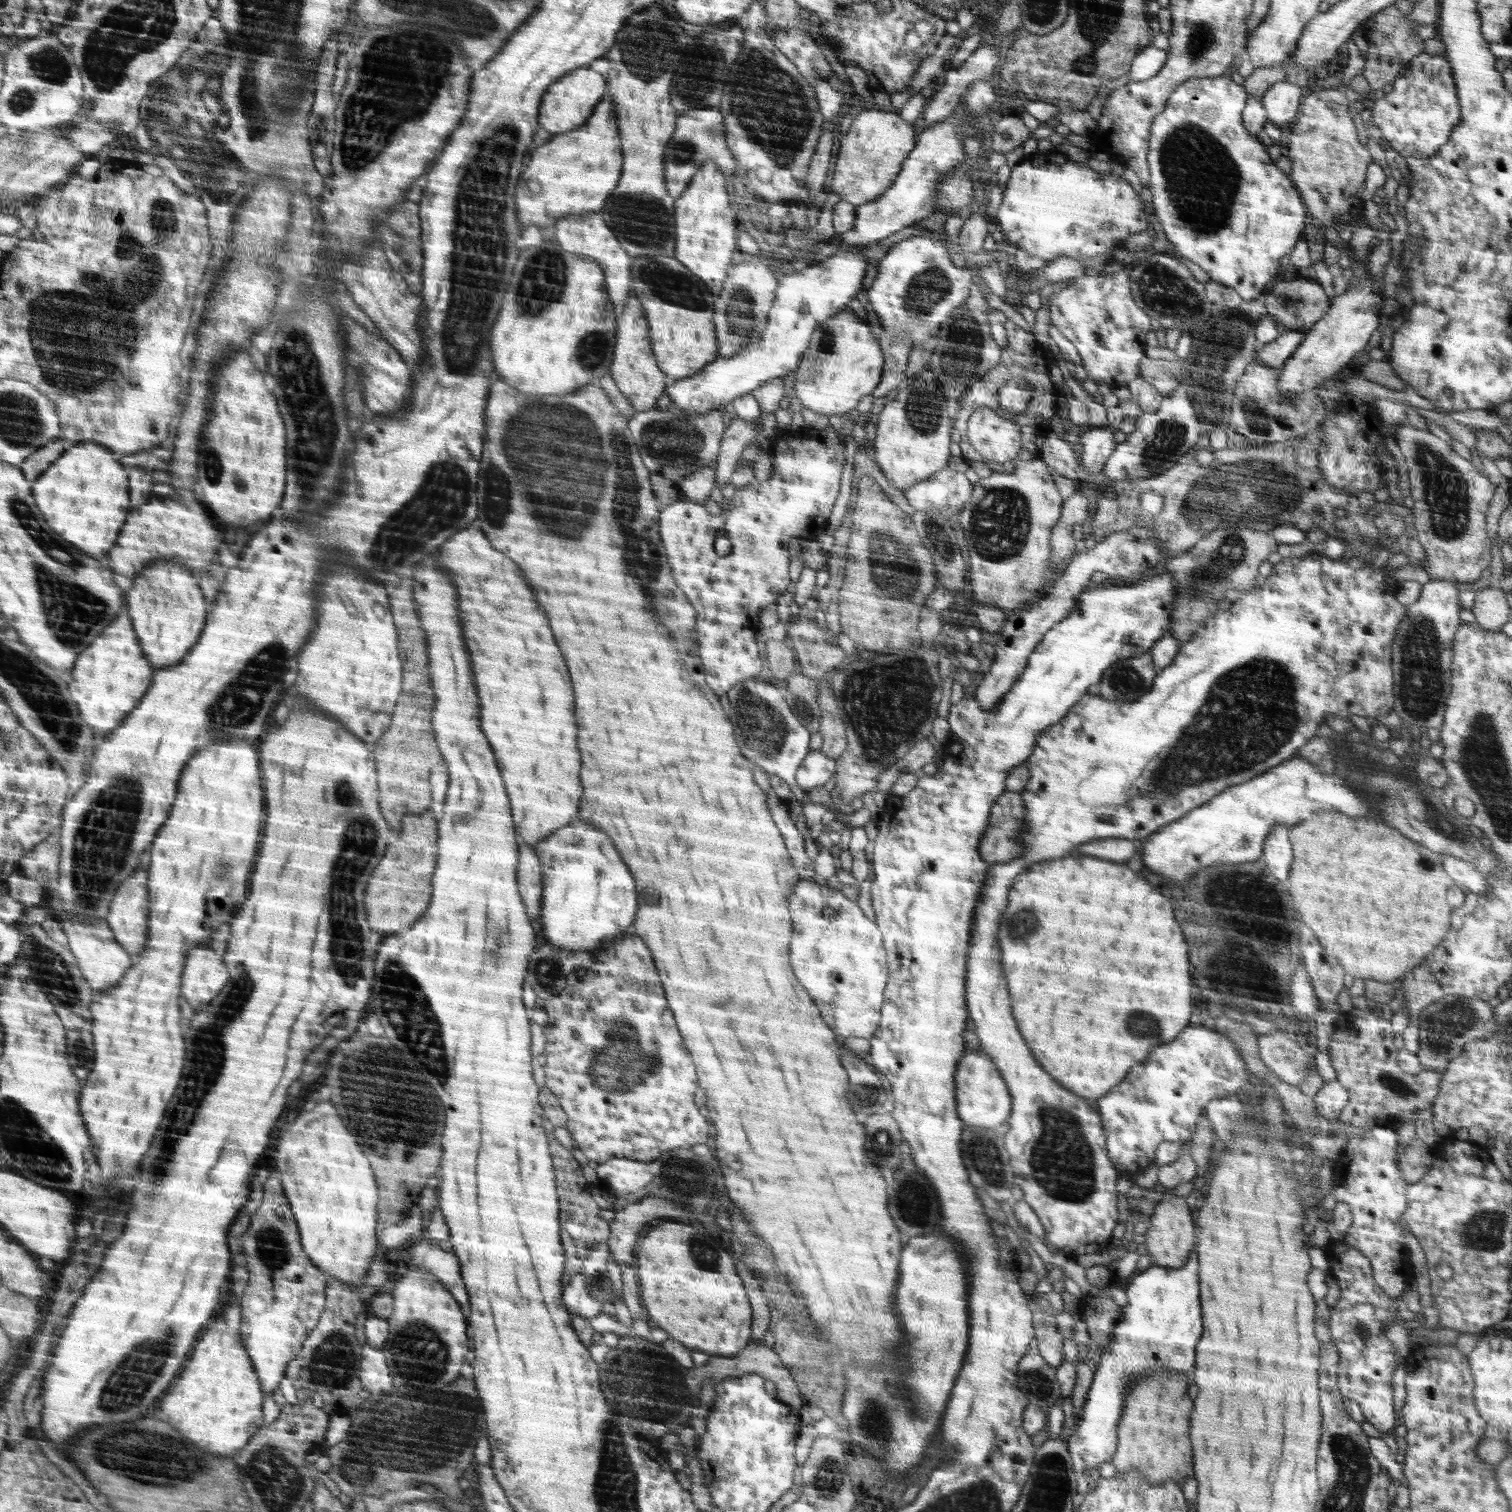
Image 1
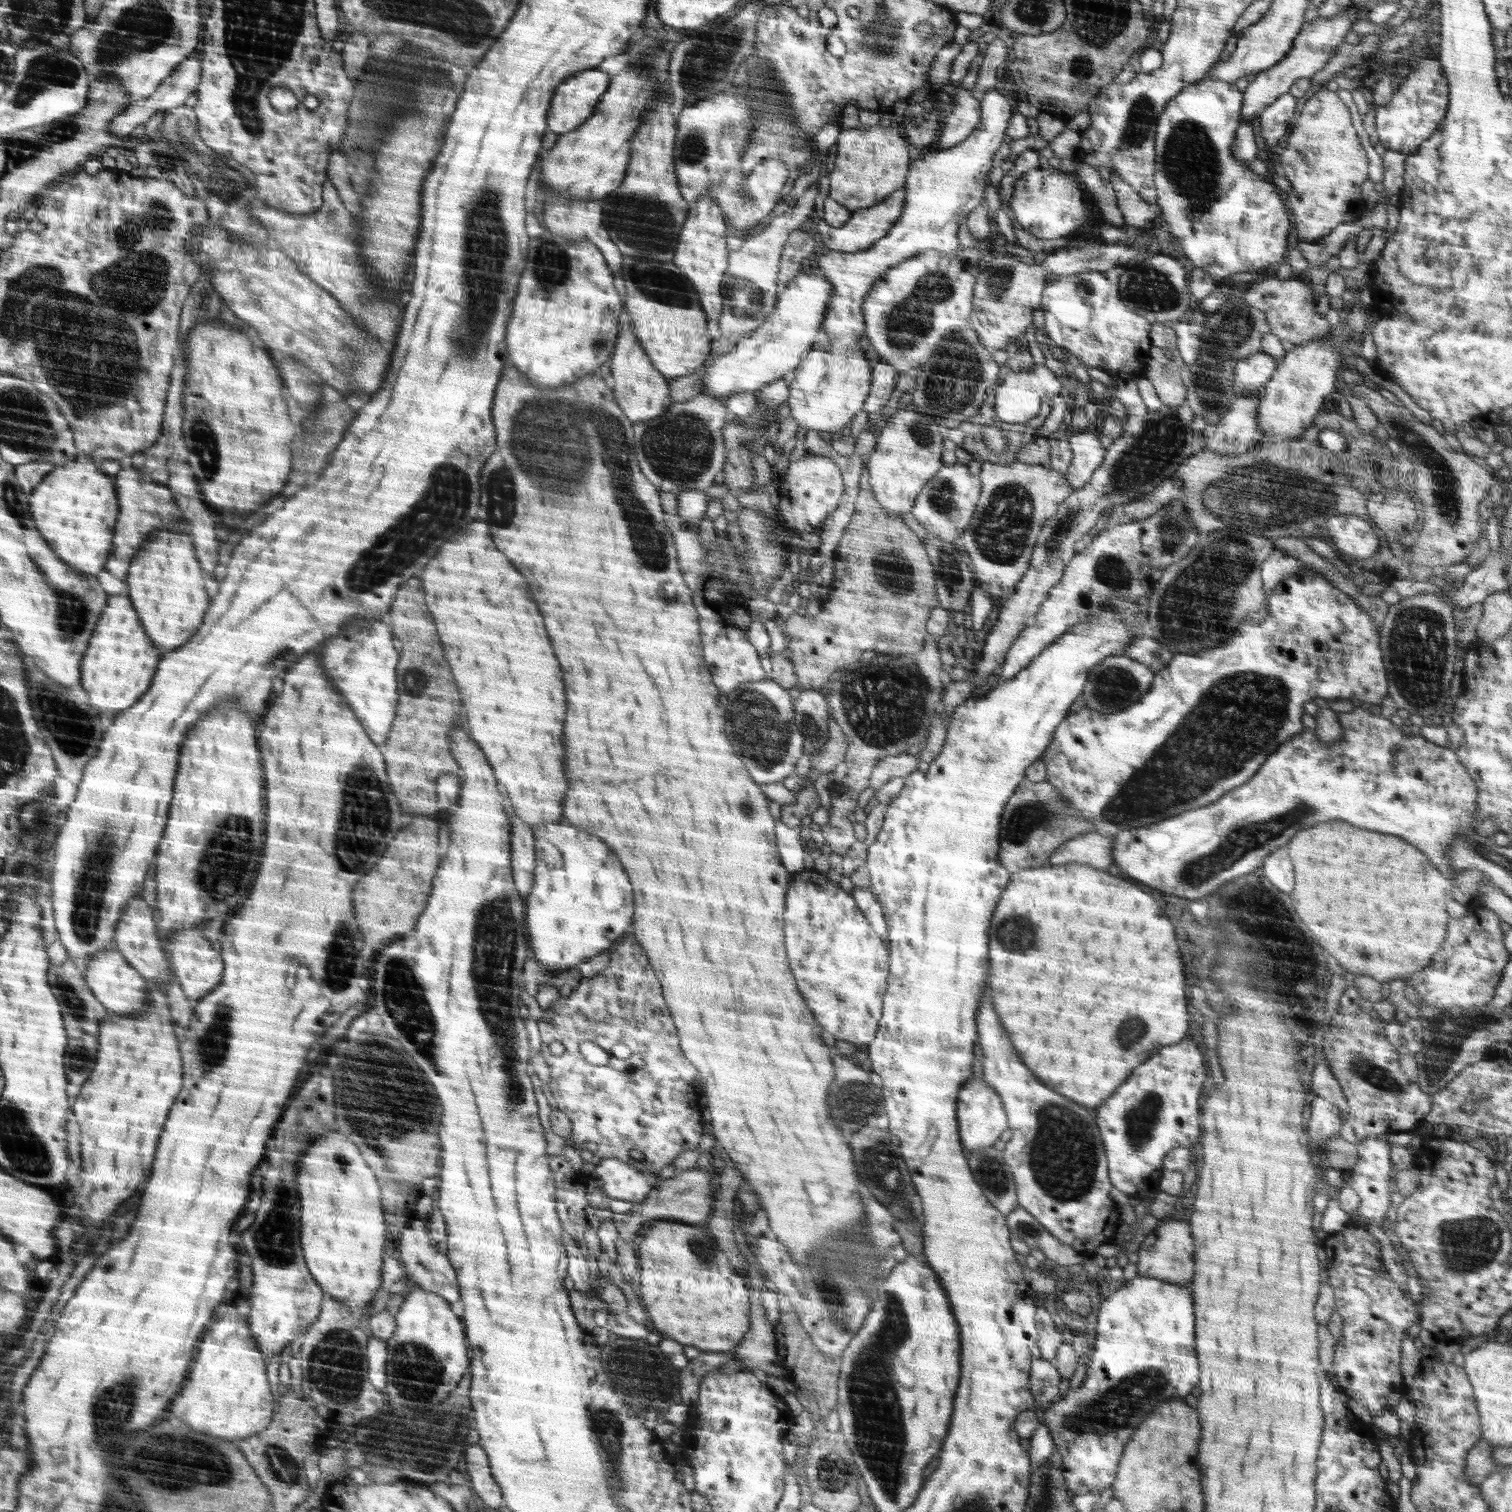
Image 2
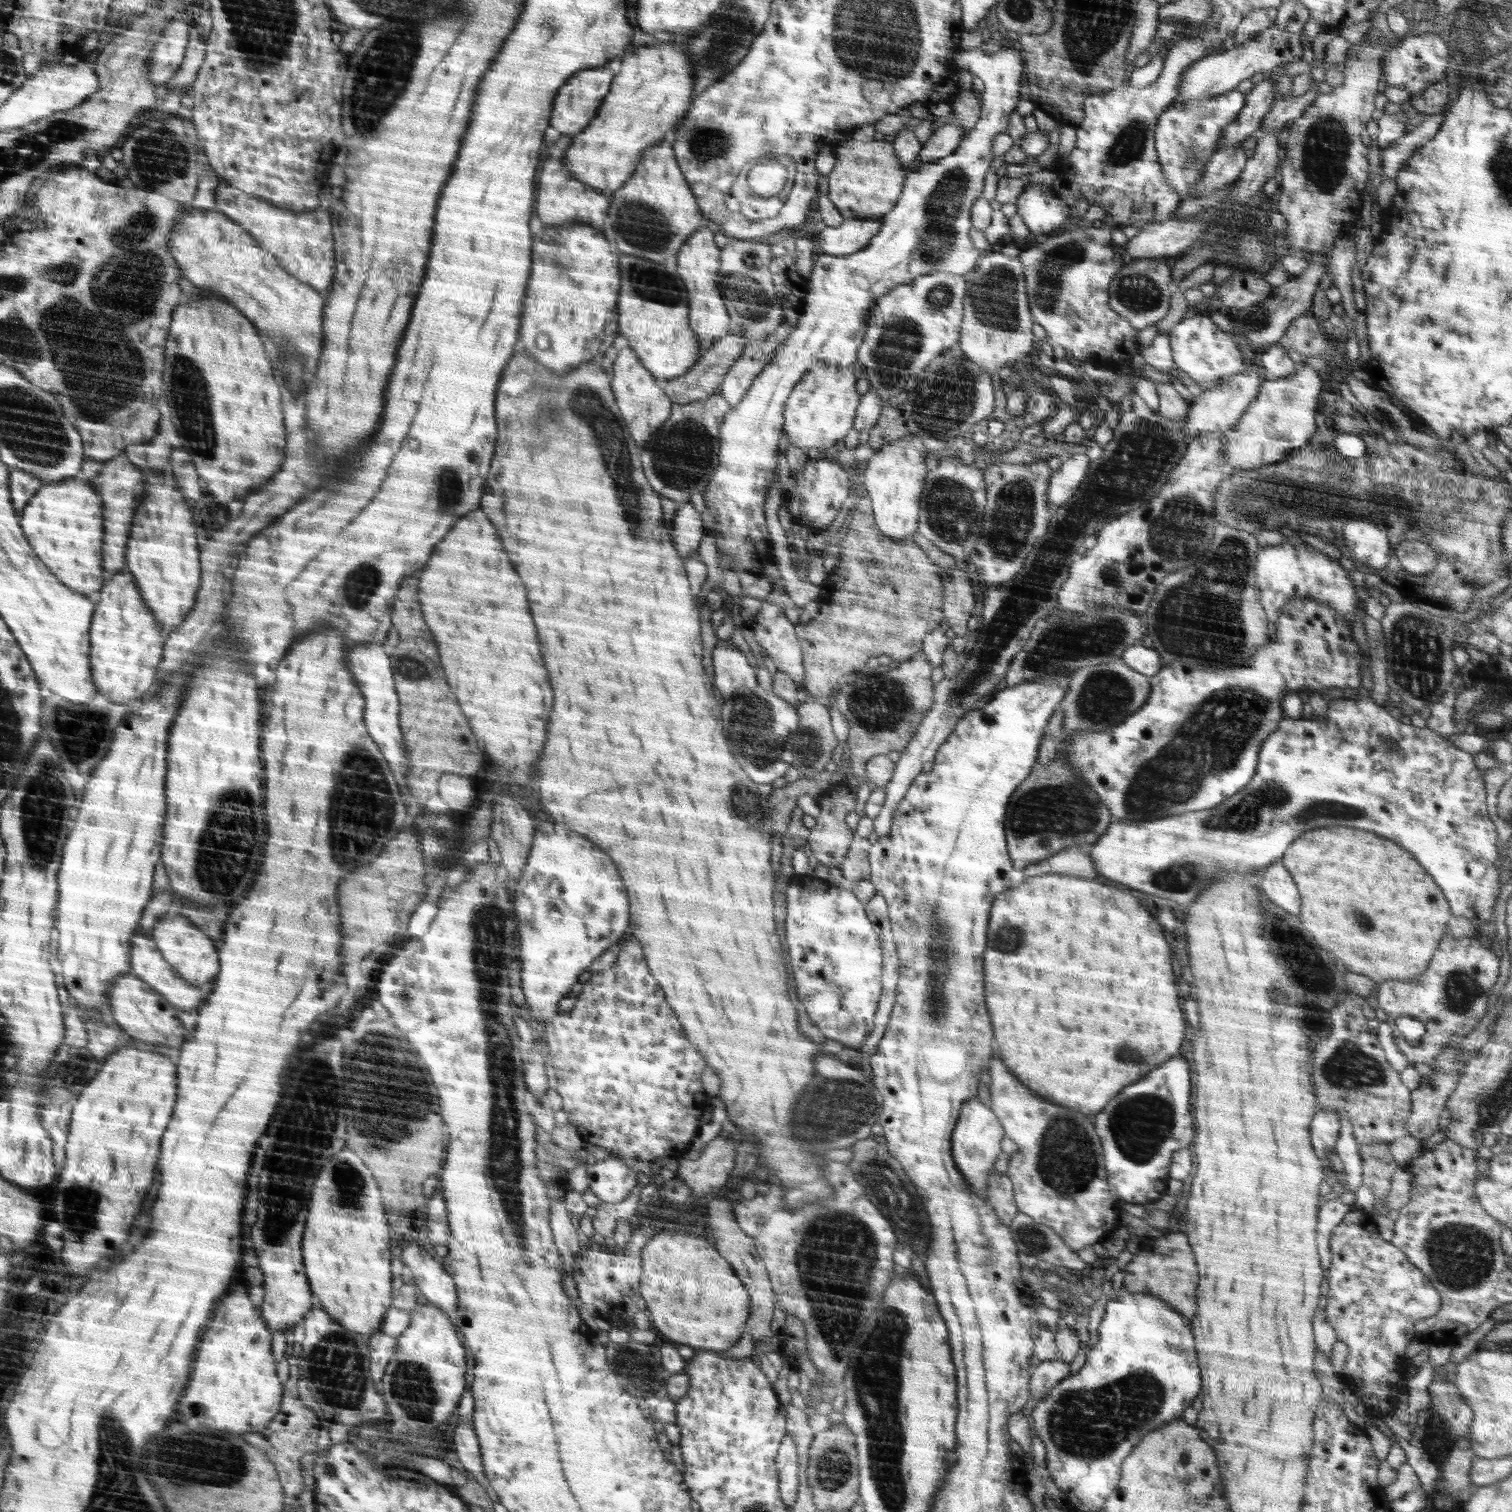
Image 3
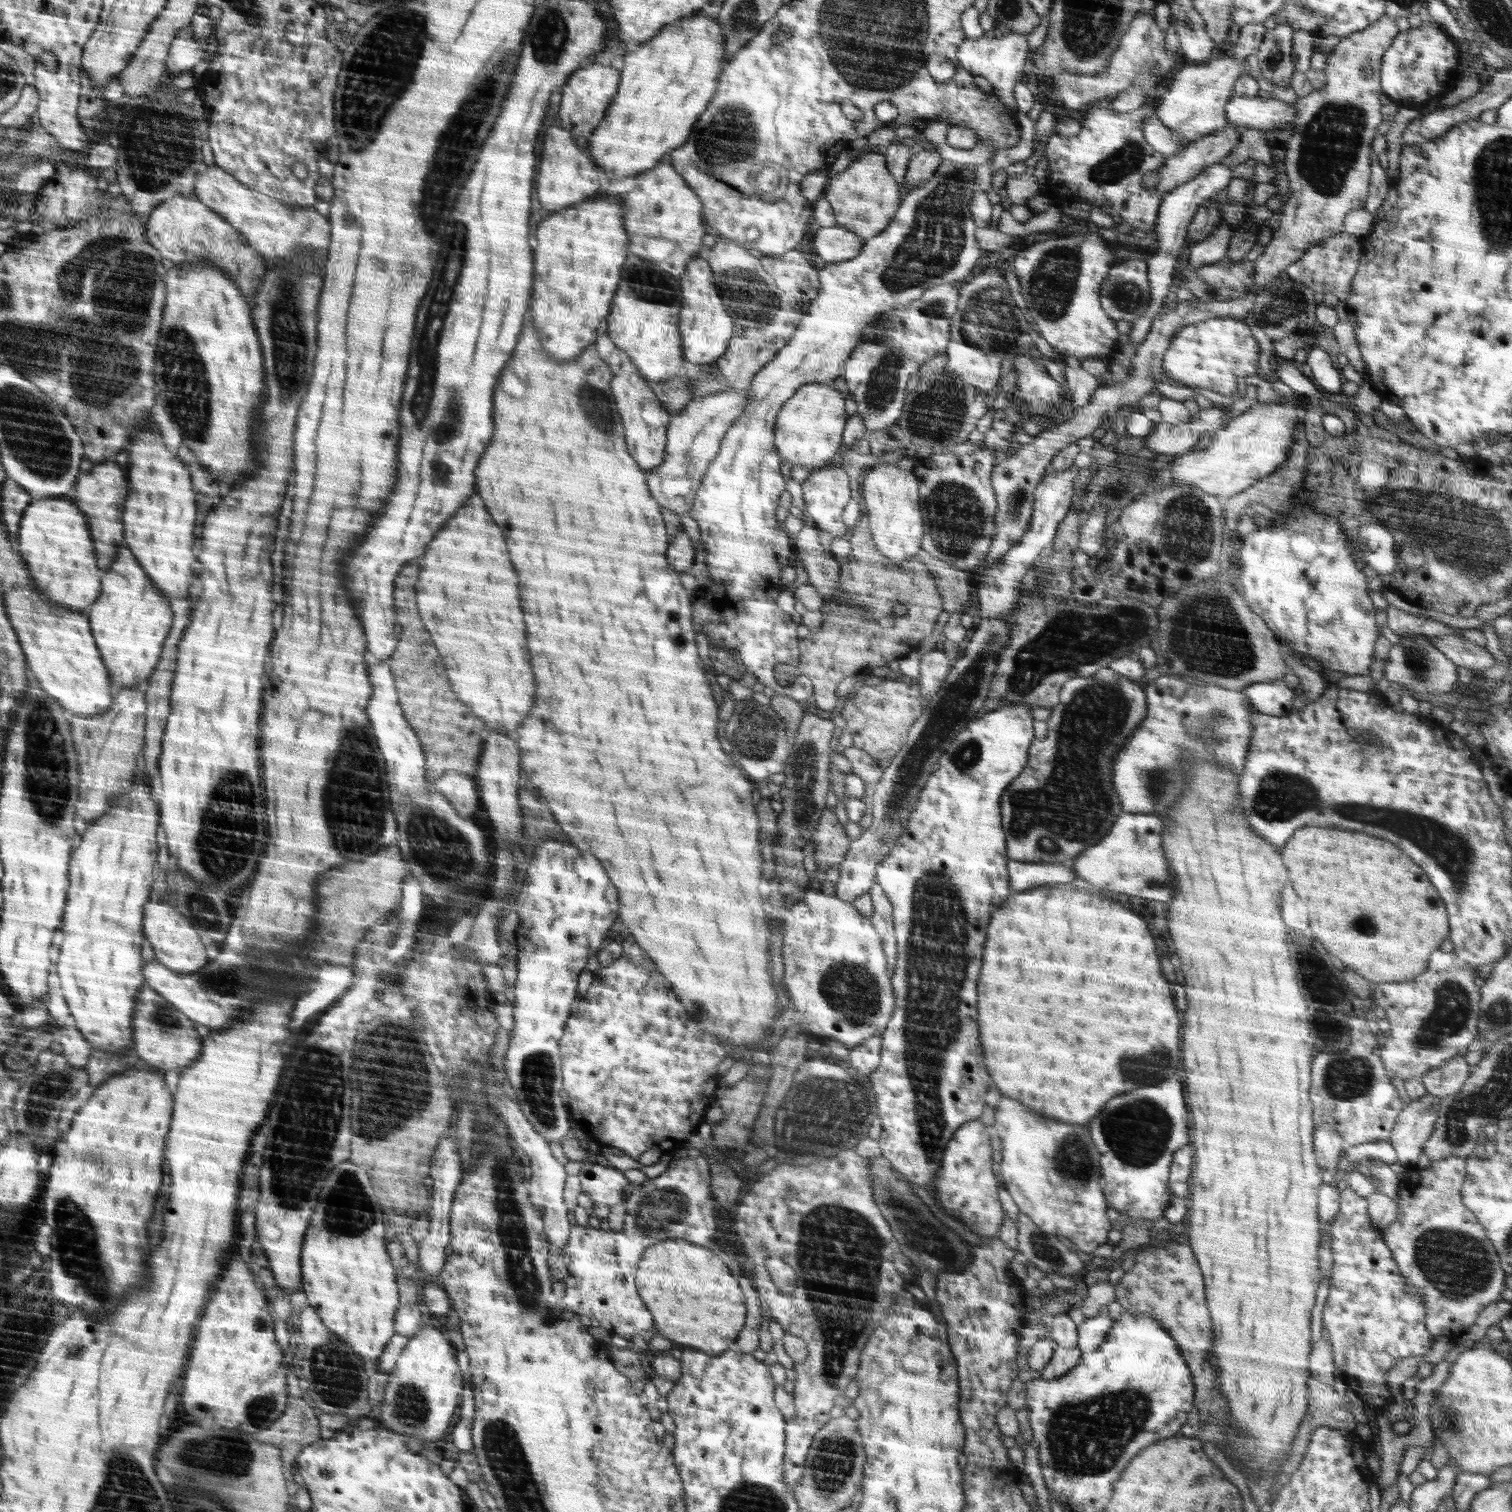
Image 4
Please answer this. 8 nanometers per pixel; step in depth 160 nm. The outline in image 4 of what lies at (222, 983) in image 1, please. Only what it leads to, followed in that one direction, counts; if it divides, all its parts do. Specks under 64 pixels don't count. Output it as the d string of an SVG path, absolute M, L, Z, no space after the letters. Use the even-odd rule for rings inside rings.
M152 898L147 902L144 907L144 930L151 942L155 959L170 970L182 974L195 973L210 961L206 948L200 940L201 934L198 928L192 922L188 922L188 919L184 918L184 915L174 907L162 900Z

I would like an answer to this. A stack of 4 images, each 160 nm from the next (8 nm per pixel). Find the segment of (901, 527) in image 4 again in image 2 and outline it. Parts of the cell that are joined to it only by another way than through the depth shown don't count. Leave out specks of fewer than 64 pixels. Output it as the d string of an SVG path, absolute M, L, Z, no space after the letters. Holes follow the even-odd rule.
M913 403L896 409L886 418L888 423L880 431L875 449L865 458L864 467L880 507L888 514L902 516L912 511L919 492L942 468L942 450L945 448L942 448L939 424L922 416Z

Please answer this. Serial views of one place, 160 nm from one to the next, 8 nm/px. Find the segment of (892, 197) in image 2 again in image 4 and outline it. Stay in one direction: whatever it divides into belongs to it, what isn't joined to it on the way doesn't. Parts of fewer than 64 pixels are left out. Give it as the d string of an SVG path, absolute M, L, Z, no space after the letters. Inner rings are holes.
M840 226L820 228L812 237L814 253L826 263L852 261L863 250L866 241Z

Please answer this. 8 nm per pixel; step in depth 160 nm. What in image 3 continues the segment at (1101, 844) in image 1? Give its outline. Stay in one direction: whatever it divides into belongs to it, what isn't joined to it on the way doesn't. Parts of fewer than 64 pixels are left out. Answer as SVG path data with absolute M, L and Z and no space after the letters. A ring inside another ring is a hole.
M1069 846L1058 854L1053 854L1046 860L1031 864L1022 869L1020 874L1024 880L1028 876L1042 876L1044 874L1069 874L1082 878L1095 878L1096 872L1093 860L1089 857L1089 848Z

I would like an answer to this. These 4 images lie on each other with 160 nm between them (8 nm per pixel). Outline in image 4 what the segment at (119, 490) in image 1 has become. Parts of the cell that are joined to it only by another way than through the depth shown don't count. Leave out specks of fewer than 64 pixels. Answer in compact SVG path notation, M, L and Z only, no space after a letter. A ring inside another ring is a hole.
M70 494L64 498L34 502L22 522L21 540L18 548L29 566L37 590L44 596L74 610L88 608L100 596L102 578L98 576L88 518Z

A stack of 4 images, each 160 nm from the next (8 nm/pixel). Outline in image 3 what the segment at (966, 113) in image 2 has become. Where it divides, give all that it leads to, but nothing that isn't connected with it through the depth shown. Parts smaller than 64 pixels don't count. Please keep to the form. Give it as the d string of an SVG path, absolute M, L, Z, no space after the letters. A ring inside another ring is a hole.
M953 118L951 123L932 133L922 145L917 162L934 162L938 158L950 156L957 149L958 142L961 140L960 127Z

